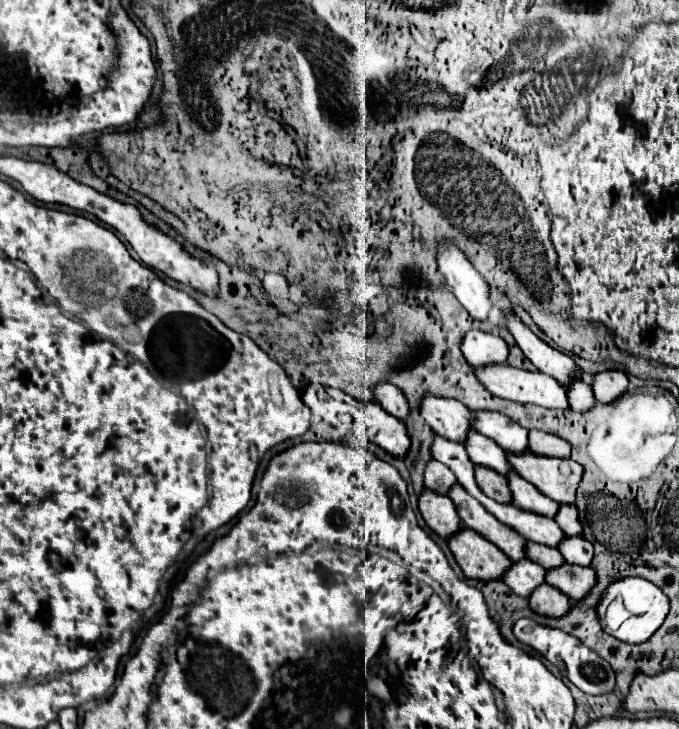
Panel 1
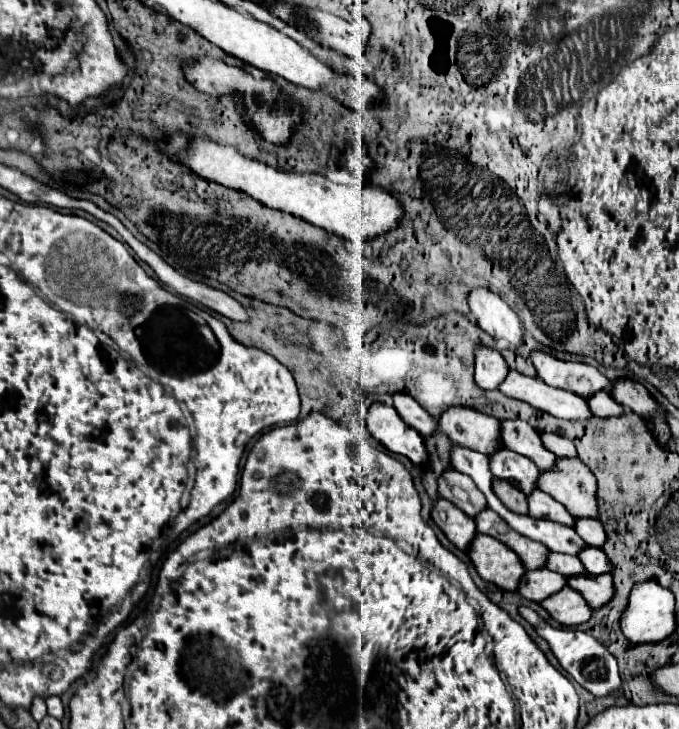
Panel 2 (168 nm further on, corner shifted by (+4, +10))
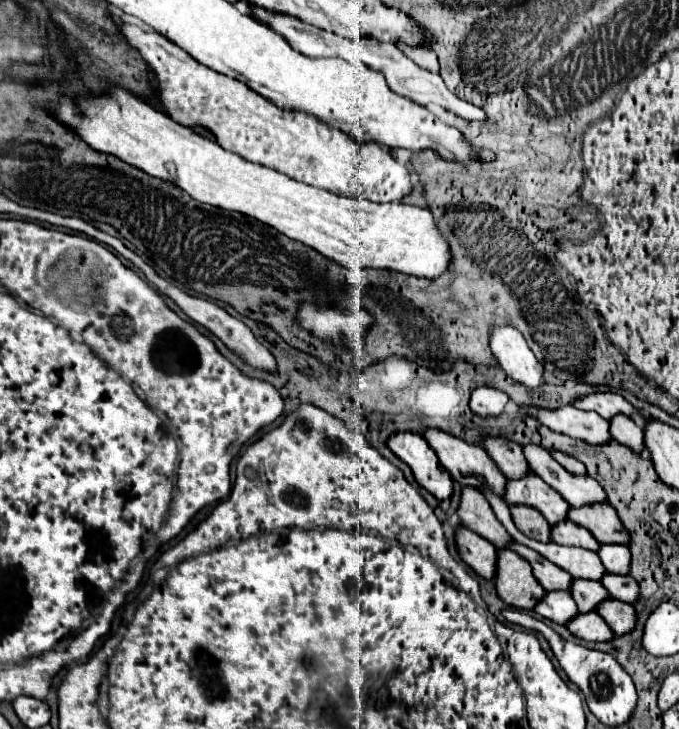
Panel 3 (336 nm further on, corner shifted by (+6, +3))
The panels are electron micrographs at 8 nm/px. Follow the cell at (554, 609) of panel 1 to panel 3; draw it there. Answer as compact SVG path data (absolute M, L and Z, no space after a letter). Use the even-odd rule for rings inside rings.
M581 613L573 621L567 623L567 629L583 641L597 643L597 641L613 641L615 639L615 633L603 621L603 617L599 617L599 613Z

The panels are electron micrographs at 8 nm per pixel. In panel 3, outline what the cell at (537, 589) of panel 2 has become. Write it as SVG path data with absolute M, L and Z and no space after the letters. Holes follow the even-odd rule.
M549 591L535 607L535 613L539 613L541 617L559 623L559 625L567 625L567 621L575 619L579 615L579 609L571 597L571 593L567 591Z

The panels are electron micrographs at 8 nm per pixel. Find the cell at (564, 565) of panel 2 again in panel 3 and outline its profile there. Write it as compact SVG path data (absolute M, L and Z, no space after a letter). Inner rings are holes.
M575 579L571 587L571 595L579 607L581 613L591 613L597 611L597 607L607 601L607 589L603 589L601 583L597 581L587 581L587 579Z

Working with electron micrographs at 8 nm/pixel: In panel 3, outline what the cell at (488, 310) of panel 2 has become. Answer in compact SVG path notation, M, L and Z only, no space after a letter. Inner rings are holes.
M511 325L491 329L491 351L495 353L501 369L513 381L525 385L527 389L539 389L545 383L541 367L525 339L519 335L521 333Z

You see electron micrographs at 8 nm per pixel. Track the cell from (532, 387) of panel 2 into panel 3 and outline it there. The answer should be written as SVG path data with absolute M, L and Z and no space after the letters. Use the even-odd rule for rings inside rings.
M573 405L547 411L547 409L525 409L539 423L549 425L553 431L573 439L581 439L589 445L605 445L611 441L609 421L599 417L595 411L583 411Z

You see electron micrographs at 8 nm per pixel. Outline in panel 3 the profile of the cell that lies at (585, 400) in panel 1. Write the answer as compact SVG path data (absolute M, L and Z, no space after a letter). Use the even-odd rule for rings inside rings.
M617 415L611 419L611 435L615 441L627 445L629 449L633 449L635 453L643 453L645 451L645 443L643 443L643 427L639 427L633 419L629 419L627 415Z

